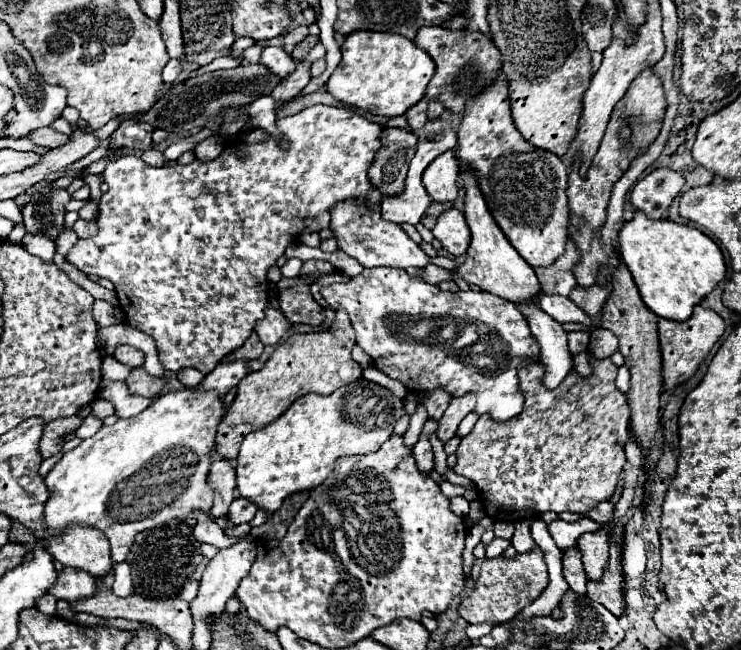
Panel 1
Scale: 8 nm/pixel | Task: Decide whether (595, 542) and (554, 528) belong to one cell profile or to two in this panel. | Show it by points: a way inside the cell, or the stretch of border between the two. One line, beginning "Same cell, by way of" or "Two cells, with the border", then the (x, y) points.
Two cells, with the border (576, 546), (577, 541), (579, 540), (579, 537), (581, 537), (581, 535), (584, 535), (585, 533), (596, 533), (597, 531), (600, 531), (604, 528)

